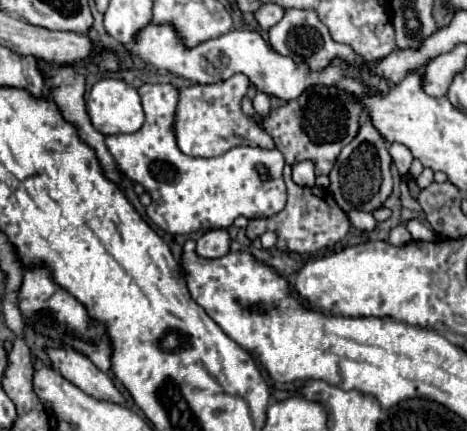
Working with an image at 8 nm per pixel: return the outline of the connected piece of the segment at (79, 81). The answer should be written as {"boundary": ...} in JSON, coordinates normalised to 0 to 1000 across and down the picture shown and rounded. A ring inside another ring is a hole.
{"boundary":[[[94,151],[94,174],[107,174],[99,183],[99,197],[111,211],[111,225],[124,239],[137,276],[158,285],[167,295],[176,327],[184,327],[206,350],[206,360],[227,397],[227,411],[257,425],[257,401],[244,383],[240,360],[231,355],[231,346],[223,336],[223,313],[201,304],[201,295],[184,267],[180,179],[167,174],[154,155],[99,155],[99,151]]]}

